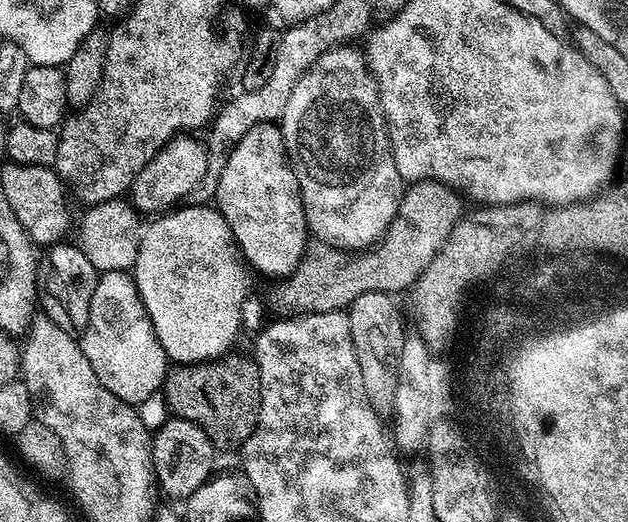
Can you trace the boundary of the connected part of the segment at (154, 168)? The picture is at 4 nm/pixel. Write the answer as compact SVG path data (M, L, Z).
M196 137L173 138L144 166L139 176L135 176L133 185L129 187L127 194L138 215L157 216L174 209L178 203L185 200L180 200L180 198L187 197L204 180L205 172L209 168L209 158L205 155L204 148L193 138Z

